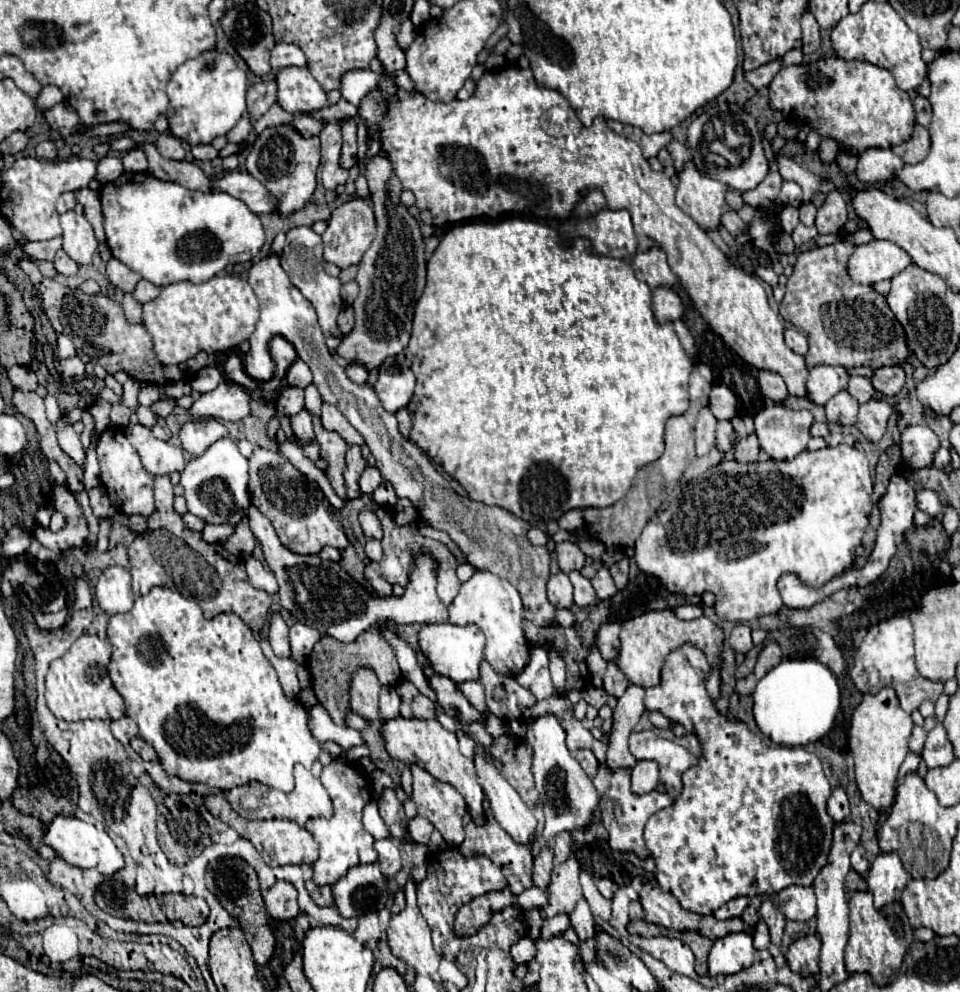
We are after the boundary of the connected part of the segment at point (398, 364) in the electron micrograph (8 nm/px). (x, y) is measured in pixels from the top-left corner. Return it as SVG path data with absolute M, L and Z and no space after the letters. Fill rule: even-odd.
M388 357L378 369L378 381L374 385L374 391L378 393L386 411L396 413L398 409L408 407L414 387L416 387L416 377L410 371L408 361L398 361L396 357Z

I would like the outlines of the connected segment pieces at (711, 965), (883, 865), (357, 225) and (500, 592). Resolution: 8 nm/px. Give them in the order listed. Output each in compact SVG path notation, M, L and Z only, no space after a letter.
M730 933L714 941L708 955L708 975L732 975L754 963L754 945L752 935L748 933Z
M880 853L868 871L868 891L874 895L874 905L880 909L900 897L908 883L908 873L898 853Z
M354 197L346 203L342 203L340 207L336 207L332 211L332 217L328 221L328 229L322 235L324 241L324 259L328 263L334 263L340 269L346 269L350 265L358 265L362 255L368 251L372 239L374 239L374 231L376 231L376 223L374 223L374 213L370 209L370 205L360 199Z
M476 571L472 579L462 583L460 593L448 605L448 621L456 625L474 623L486 635L484 659L504 677L516 677L530 661L530 645L522 629L522 601L514 585L488 571Z

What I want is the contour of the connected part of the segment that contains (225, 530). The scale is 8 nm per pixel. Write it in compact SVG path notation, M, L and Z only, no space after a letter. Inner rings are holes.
M206 525L202 531L202 537L208 543L224 543L234 531L236 531L234 525Z

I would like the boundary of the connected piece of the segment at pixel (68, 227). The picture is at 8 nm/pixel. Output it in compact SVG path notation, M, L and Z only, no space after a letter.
M68 211L60 215L62 228L62 248L70 259L74 259L78 265L92 263L92 257L98 249L98 241L94 237L92 225L82 213Z

